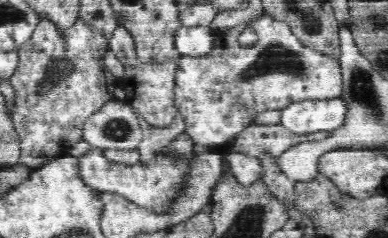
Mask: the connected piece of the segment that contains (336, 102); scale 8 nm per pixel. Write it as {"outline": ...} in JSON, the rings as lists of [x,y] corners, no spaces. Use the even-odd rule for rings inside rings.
{"outline":[[[340,95],[328,99],[294,101],[278,109],[279,123],[288,131],[308,133],[318,130],[334,131],[344,127],[349,109]]]}

